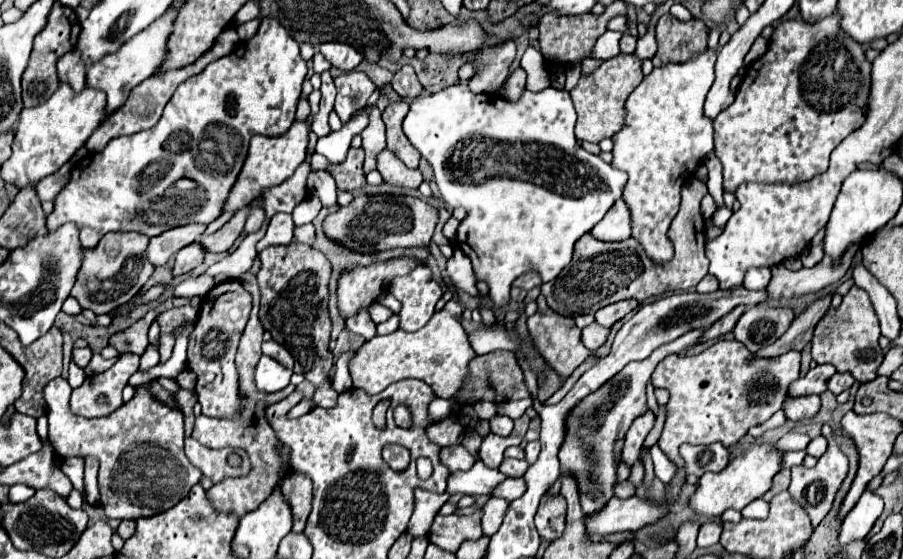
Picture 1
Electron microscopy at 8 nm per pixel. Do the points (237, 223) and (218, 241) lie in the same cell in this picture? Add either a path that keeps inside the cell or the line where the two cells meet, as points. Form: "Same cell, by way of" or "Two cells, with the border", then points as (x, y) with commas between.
Same cell, by way of (227, 233)

